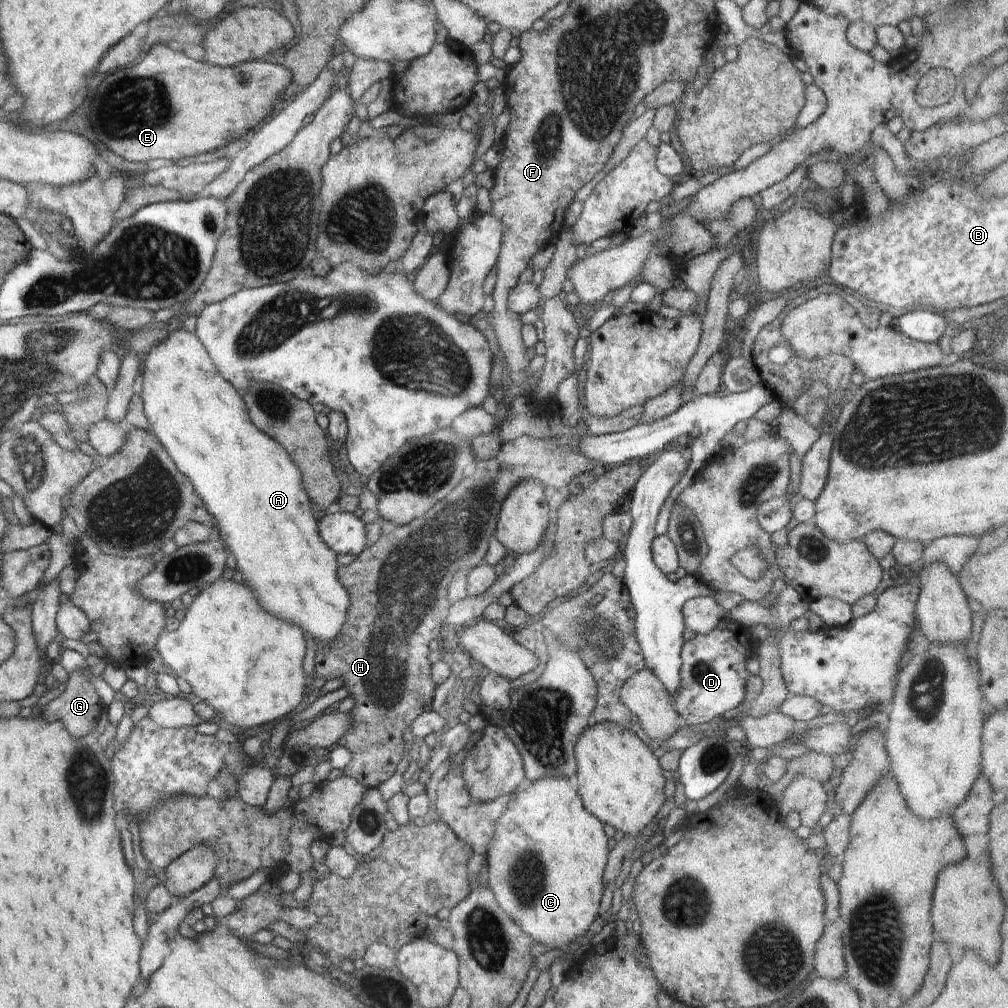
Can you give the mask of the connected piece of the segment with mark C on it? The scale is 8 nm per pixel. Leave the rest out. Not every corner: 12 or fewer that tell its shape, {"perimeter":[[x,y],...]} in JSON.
{"perimeter":[[570,782],[510,793],[484,877],[548,948],[607,894],[603,823]]}

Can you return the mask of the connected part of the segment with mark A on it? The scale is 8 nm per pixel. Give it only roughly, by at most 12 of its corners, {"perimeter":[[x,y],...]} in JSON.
{"perimeter":[[183,328],[145,357],[149,430],[260,606],[321,647],[336,552],[284,447]]}

